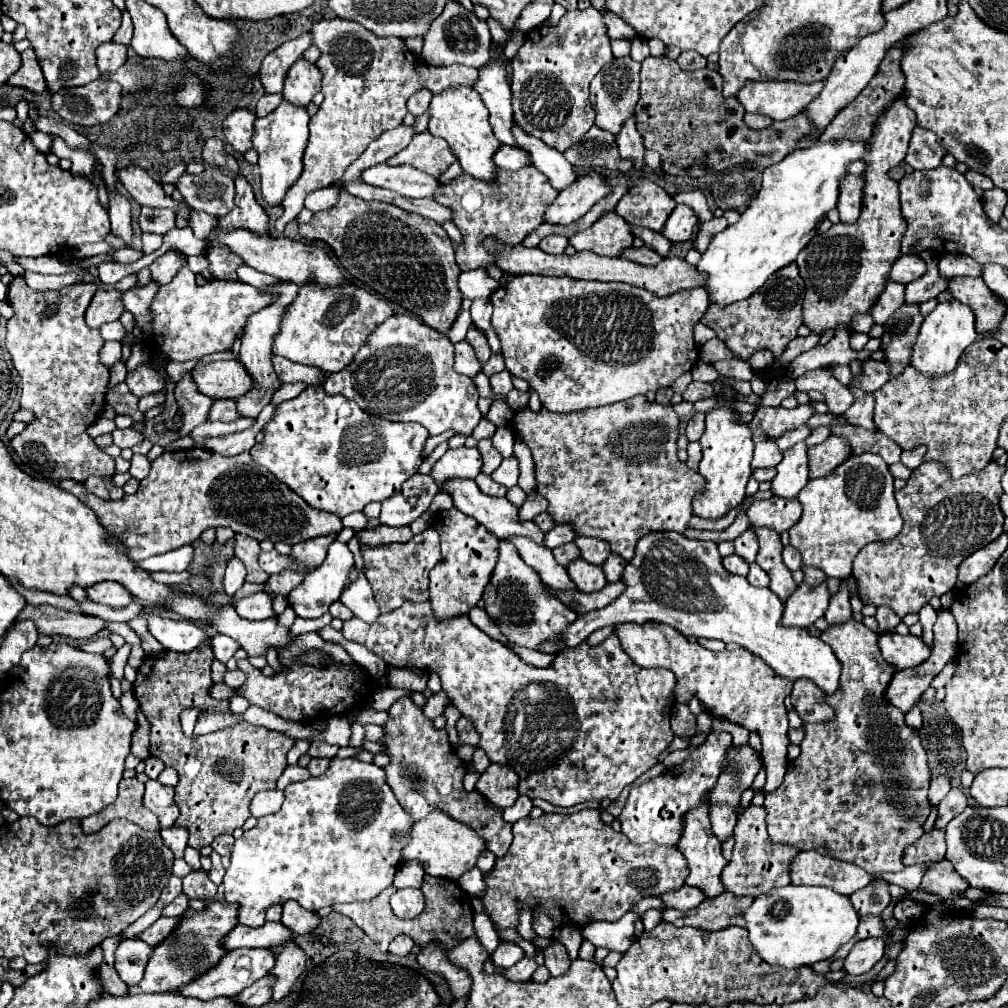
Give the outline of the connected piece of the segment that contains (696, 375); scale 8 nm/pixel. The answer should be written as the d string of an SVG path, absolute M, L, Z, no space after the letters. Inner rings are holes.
M697 362L697 366L693 366L691 374L693 374L693 380L705 380L705 382L715 382L719 378L717 370L709 364L703 364L703 362ZM713 376L717 376L717 378L713 378Z

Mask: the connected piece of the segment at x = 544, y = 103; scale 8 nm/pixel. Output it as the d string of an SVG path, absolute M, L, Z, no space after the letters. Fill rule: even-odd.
M591 6L585 10L567 12L557 26L551 26L547 20L531 30L525 38L525 44L519 48L513 58L513 116L515 122L535 138L541 138L547 146L553 146L559 152L569 150L569 146L577 144L587 130L595 124L595 110L589 102L589 84L595 74L613 60L611 40L607 36L607 28L601 20L601 14Z

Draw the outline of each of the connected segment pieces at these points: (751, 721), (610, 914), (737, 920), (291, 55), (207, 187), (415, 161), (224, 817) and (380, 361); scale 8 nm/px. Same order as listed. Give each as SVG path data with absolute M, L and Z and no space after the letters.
M647 622L645 626L615 626L615 634L617 638L621 638L623 650L635 664L643 668L667 668L677 676L677 702L687 702L691 696L697 696L711 716L745 726L747 730L757 730L763 744L761 754L765 756L763 764L767 772L767 784L763 792L771 792L781 786L787 770L789 746L787 710L783 706L783 700L791 694L791 680L775 676L775 672L769 670L769 666L765 666L761 658L749 654L747 650L711 652L697 642L689 642L671 626L661 626L659 622Z
M579 810L579 812L573 812L573 814L541 814L539 818L525 818L521 822L515 822L513 824L513 842L509 846L509 852L505 854L505 858L497 858L495 860L495 866L491 872L483 874L483 880L485 880L485 894L483 896L477 896L481 902L483 902L483 908L485 912L491 916L493 924L495 924L495 930L505 930L505 928L511 928L511 930L517 930L517 924L519 924L519 904L525 904L527 908L531 908L531 914L533 918L537 918L539 914L547 914L553 922L555 922L555 928L565 928L565 926L575 926L575 928L583 928L589 920L607 920L607 922L615 922L619 920L625 912L629 912L639 900L647 898L647 896L661 896L661 894L667 894L667 892L673 892L673 890L679 890L683 884L685 884L685 878L687 878L689 870L687 870L687 862L683 858L683 854L677 850L677 846L659 846L659 844L631 844L625 834L617 834L611 830L611 826L603 824L601 820L601 814L599 810Z
M729 892L717 898L705 898L697 908L681 912L667 908L663 910L663 922L673 926L693 926L699 930L721 930L727 926L745 928L745 910L753 904L753 898L737 898Z
M305 32L305 34L297 36L295 40L281 44L279 48L275 48L273 52L269 52L265 56L265 60L259 68L259 78L265 86L265 92L281 92L283 90L285 74L309 46L311 46L311 34Z
M205 168L195 176L183 174L175 188L193 210L203 210L215 218L223 218L235 206L233 178L219 168Z
M425 130L421 134L415 134L411 144L403 148L399 154L395 154L393 158L389 158L387 164L391 166L409 164L425 174L439 178L455 160L457 158L449 150L449 144L443 138L437 138L429 134L429 130Z
M199 646L193 652L177 654L165 650L159 656L145 656L137 668L137 680L133 682L133 694L141 704L141 712L151 724L149 752L179 772L179 784L175 786L175 802L181 810L175 826L189 830L189 846L201 850L211 844L215 836L233 834L251 816L249 802L261 790L273 790L277 778L287 766L287 752L295 742L289 736L239 722L233 730L217 730L199 736L195 740L181 736L179 714L181 710L195 706L201 712L229 714L227 700L211 698L211 646Z
M395 314L377 326L367 344L355 354L353 362L345 366L345 370L329 374L323 388L327 394L343 394L345 398L355 400L365 412L379 418L395 422L419 422L431 436L443 434L451 426L477 426L477 386L471 378L455 372L451 340L407 314Z

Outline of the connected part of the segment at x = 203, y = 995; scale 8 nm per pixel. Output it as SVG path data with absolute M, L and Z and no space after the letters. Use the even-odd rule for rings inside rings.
M253 948L231 950L221 958L221 962L215 968L205 972L201 978L193 980L189 986L179 988L179 994L201 998L201 1000L211 1000L217 996L237 996L241 990L251 986L255 980L263 978L275 966L275 956L277 956L277 952L271 948L265 948L265 950L253 950Z

